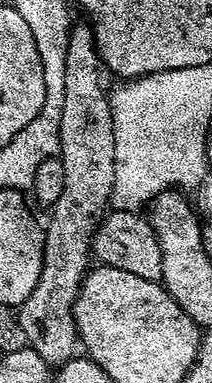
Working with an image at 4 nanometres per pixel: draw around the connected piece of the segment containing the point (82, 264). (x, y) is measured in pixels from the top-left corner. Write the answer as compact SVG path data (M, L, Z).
M87 20L79 23L76 21L70 27L67 62L64 68L63 114L60 116L59 159L63 162L63 193L59 194L59 198L50 208L51 216L43 230L44 260L41 263L39 282L17 310L20 326L28 338L28 345L51 366L64 364L76 353L74 350L77 350L79 337L74 322L74 302L85 273L91 266L92 238L96 227L112 201L115 178L114 118L108 91L105 92L101 82L101 72L103 73L103 61L97 48L97 36L94 34L93 25Z

